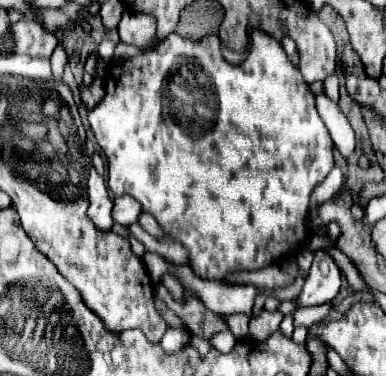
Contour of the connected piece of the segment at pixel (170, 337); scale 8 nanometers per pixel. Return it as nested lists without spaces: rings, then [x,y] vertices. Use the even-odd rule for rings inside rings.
[[[168,328],[168,332],[160,340],[160,346],[166,352],[178,352],[178,350],[182,350],[186,346],[186,334],[180,332],[180,330],[176,330],[176,328]]]

